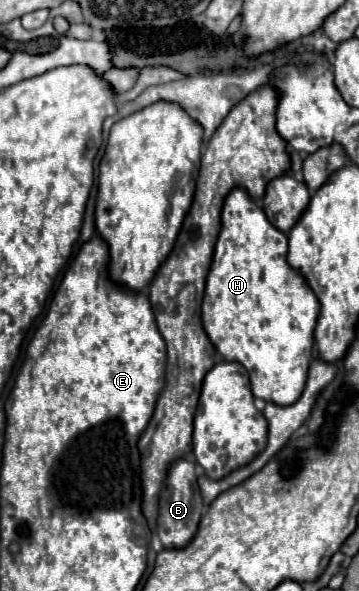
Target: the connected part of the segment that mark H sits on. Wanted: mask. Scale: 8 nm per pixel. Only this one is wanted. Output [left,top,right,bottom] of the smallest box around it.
[202,175,320,407]

